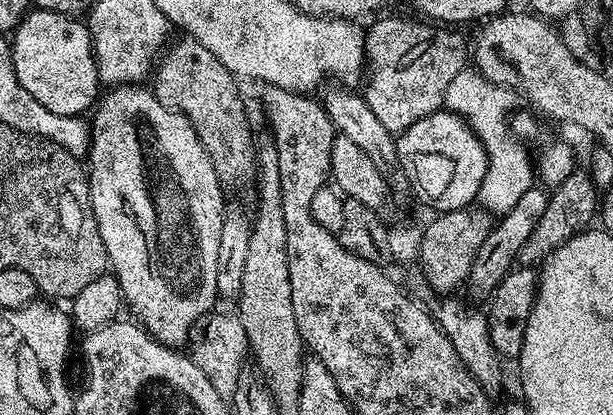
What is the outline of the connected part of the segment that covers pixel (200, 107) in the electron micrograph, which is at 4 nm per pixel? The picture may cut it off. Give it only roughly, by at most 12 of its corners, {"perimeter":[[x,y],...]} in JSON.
{"perimeter":[[185,35],[150,84],[194,126],[225,189],[257,173],[237,77]]}

